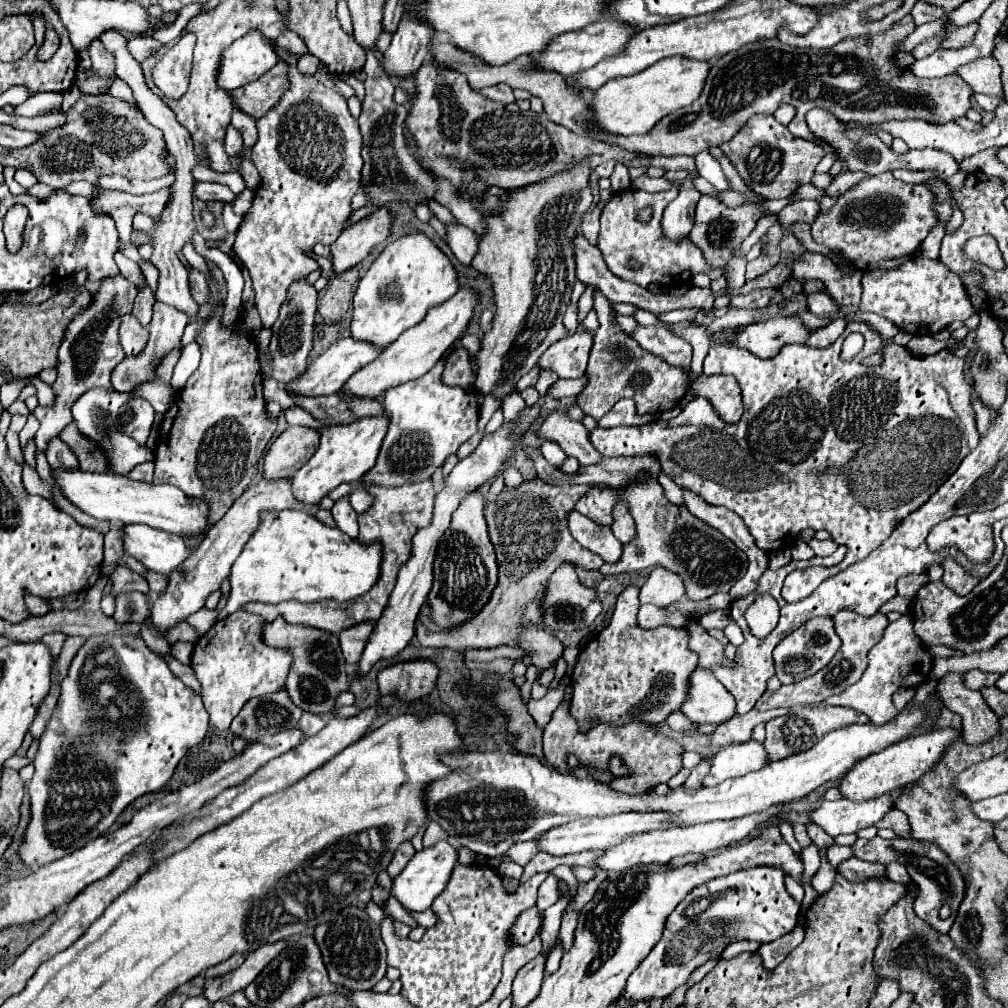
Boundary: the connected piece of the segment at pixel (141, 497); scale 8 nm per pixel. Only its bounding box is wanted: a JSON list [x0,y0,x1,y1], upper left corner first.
[52,470,210,536]

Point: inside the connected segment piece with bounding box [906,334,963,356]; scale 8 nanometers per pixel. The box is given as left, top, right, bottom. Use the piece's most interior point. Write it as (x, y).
(924, 345)

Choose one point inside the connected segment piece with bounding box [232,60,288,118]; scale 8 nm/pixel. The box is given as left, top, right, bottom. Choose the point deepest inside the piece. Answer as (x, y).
(259, 97)

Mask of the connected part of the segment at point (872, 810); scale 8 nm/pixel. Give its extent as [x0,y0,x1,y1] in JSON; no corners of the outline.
[812,784,912,838]

